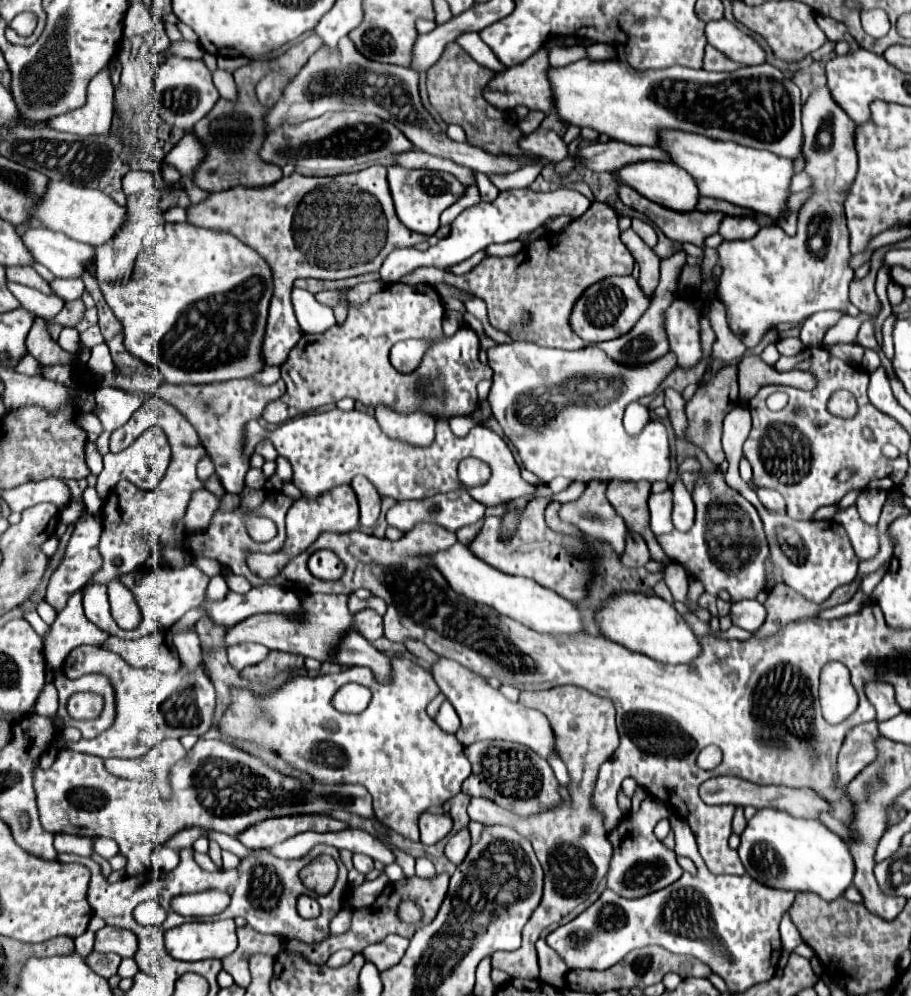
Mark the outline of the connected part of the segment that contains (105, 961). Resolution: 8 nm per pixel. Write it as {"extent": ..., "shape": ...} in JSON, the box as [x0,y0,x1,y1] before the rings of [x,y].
{"extent":[87,951,121,979],"shape":[[[93,951],[93,953],[87,957],[87,965],[89,965],[95,973],[99,973],[101,977],[105,977],[105,979],[117,975],[119,963],[121,963],[121,957],[117,957],[115,953],[101,955],[101,953],[95,953],[95,951]]]}

